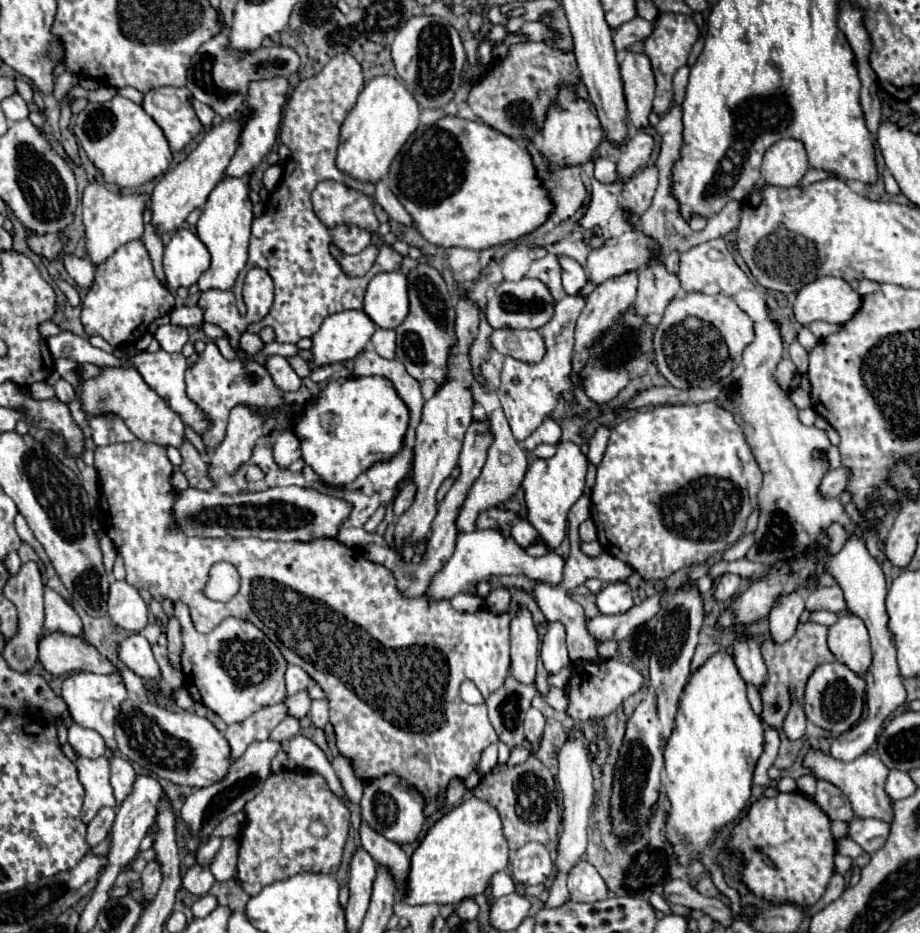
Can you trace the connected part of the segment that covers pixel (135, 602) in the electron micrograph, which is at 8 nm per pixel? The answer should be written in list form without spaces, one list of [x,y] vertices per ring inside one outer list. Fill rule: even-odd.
[[[125,580],[113,582],[109,590],[109,618],[127,632],[139,632],[147,626],[147,604],[137,588]]]

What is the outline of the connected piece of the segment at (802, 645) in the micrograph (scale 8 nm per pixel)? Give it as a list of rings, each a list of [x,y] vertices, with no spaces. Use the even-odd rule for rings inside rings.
[[[805,622],[805,624],[799,624],[793,638],[789,638],[783,644],[773,642],[771,638],[765,638],[761,642],[761,654],[767,664],[767,680],[759,688],[759,692],[761,692],[761,700],[763,700],[761,720],[767,726],[781,730],[785,716],[789,712],[791,700],[795,698],[797,702],[803,702],[803,690],[805,690],[807,678],[813,674],[813,670],[823,662],[835,660],[835,656],[827,648],[827,630],[829,630],[827,626],[821,626],[817,622]]]

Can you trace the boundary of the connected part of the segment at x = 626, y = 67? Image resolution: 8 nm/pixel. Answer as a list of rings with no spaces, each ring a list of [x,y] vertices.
[[[627,54],[621,64],[621,78],[625,82],[629,120],[637,130],[647,128],[655,94],[655,78],[649,58],[645,54]]]

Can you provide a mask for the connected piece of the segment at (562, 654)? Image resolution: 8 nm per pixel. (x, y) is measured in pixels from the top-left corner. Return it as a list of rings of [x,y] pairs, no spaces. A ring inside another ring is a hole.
[[[561,622],[549,624],[549,630],[541,644],[541,660],[549,674],[557,674],[563,666],[571,662],[565,648],[565,626]]]

